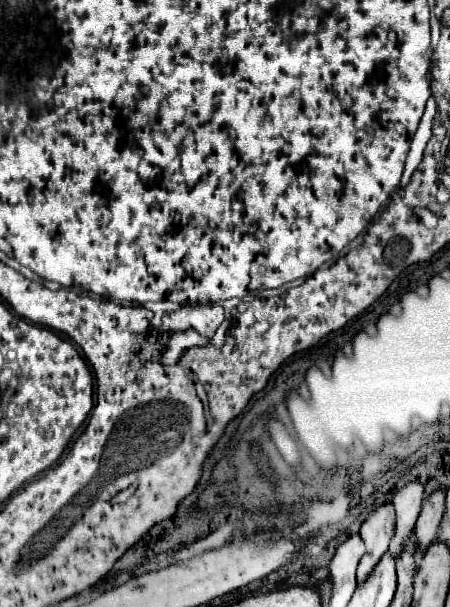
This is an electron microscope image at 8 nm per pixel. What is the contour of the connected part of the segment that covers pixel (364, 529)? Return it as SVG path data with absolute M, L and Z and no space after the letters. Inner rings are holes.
M391 503L379 505L375 511L369 513L369 517L361 525L361 537L365 541L367 553L363 555L359 567L357 567L357 581L365 581L365 577L371 573L371 569L377 565L377 561L383 557L383 553L389 549L389 541L395 535L395 509Z

